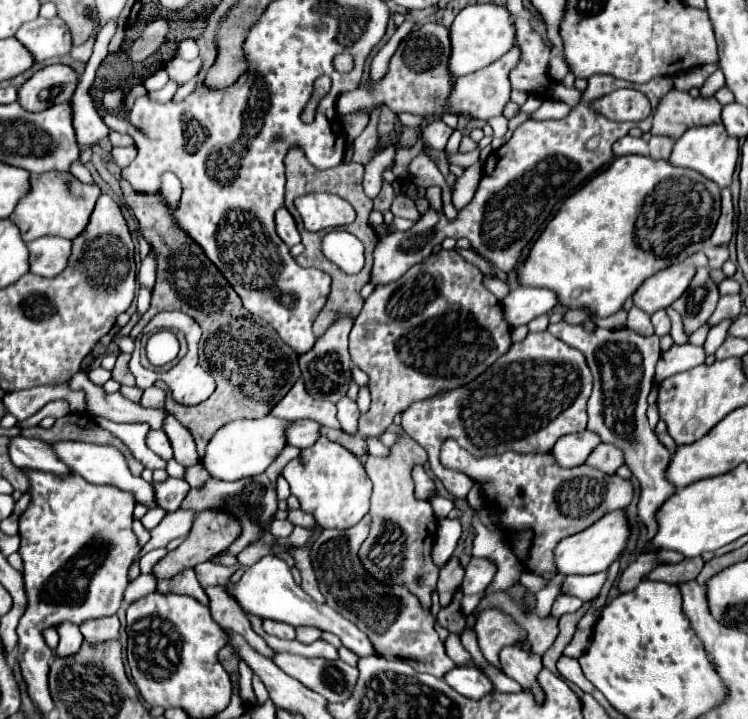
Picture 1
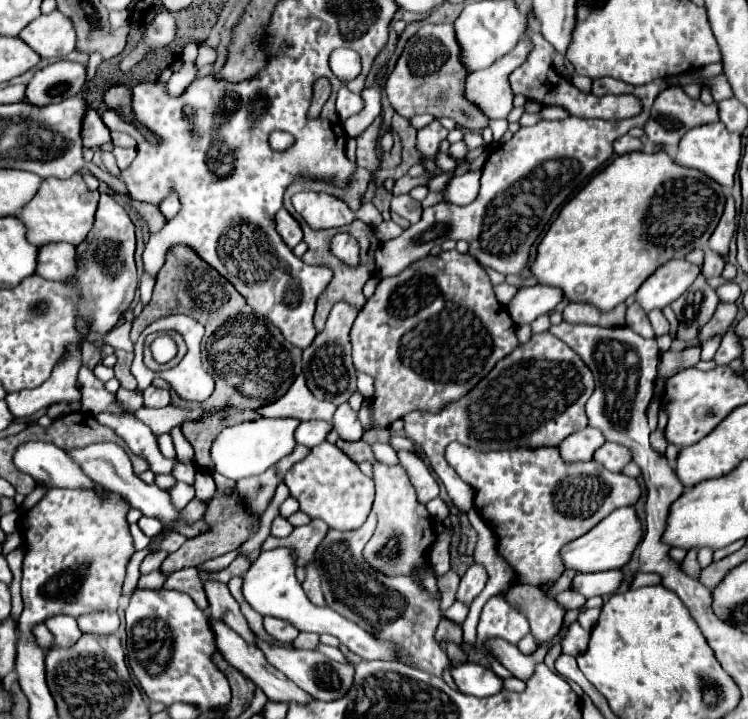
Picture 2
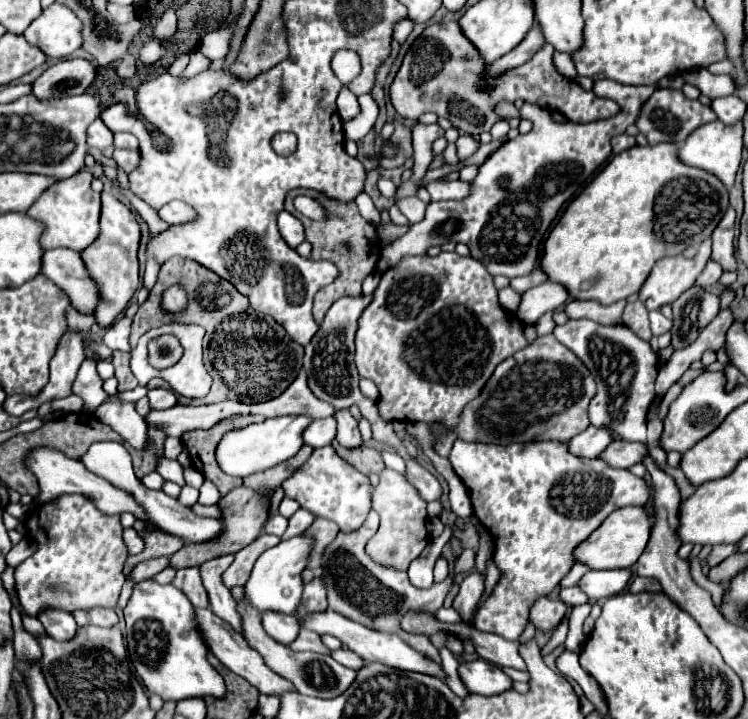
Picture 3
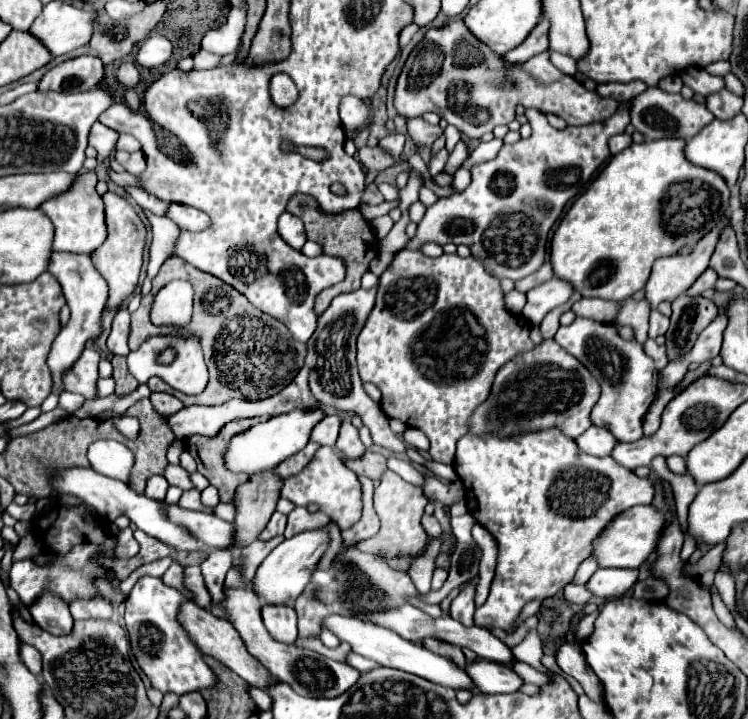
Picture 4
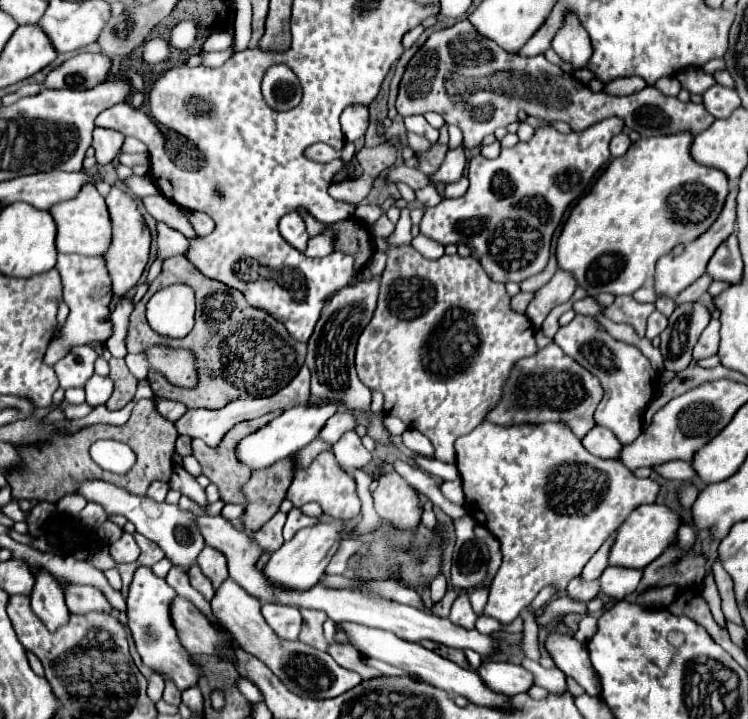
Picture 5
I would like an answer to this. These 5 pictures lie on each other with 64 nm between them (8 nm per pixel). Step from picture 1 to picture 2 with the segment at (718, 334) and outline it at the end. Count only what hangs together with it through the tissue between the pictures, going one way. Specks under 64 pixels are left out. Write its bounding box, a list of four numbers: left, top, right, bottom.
[701,336,721,361]

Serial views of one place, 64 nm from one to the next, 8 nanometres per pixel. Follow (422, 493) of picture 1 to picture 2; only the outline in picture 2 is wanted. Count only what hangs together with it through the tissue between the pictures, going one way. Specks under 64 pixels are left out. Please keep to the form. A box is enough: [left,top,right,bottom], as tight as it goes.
[398,452,438,504]

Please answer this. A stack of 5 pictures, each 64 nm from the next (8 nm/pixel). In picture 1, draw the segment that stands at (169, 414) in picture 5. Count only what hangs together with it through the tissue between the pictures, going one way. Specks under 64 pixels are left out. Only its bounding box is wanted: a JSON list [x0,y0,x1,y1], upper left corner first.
[140,386,164,408]

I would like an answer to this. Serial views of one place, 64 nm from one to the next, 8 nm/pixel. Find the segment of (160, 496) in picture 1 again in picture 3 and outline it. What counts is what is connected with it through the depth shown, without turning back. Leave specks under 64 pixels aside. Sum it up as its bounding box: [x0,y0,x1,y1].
[178,486,198,506]

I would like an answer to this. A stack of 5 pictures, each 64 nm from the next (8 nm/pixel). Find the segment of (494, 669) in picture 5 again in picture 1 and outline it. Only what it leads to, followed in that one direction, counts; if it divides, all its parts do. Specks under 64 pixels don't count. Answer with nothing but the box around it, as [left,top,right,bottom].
[444,666,492,700]

